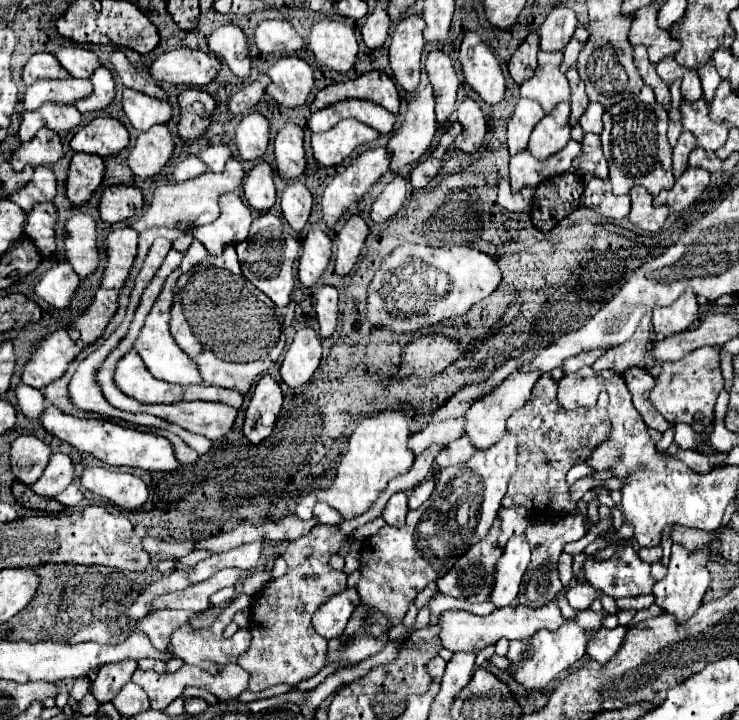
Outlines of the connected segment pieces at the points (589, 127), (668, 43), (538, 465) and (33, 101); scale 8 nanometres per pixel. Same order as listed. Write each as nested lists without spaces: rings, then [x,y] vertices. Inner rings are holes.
[[[590,103],[584,115],[580,117],[580,125],[584,131],[592,133],[602,133],[602,115],[604,115],[604,105],[602,103]]]
[[[658,3],[646,5],[634,13],[632,29],[630,29],[630,43],[648,45],[648,57],[652,63],[658,63],[662,57],[670,57],[680,49],[680,41],[670,35],[668,29],[658,25]]]
[[[544,373],[536,381],[528,403],[516,409],[508,419],[508,431],[518,437],[518,469],[508,483],[502,505],[524,505],[530,517],[536,517],[538,521],[552,521],[562,513],[574,513],[576,505],[572,499],[568,501],[566,473],[576,463],[582,463],[584,457],[588,457],[588,453],[608,435],[606,411],[560,409],[556,403],[556,385],[558,383],[550,377],[550,373]]]
[[[38,79],[26,89],[24,95],[24,107],[26,109],[38,109],[42,103],[72,103],[74,99],[86,97],[86,93],[92,93],[92,85],[88,79]]]

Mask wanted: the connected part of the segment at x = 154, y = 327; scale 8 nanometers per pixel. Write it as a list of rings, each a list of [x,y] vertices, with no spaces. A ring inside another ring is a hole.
[[[194,241],[188,251],[184,253],[184,259],[182,263],[168,275],[152,311],[148,313],[146,321],[144,321],[144,327],[140,331],[140,335],[136,337],[134,341],[134,349],[138,351],[138,355],[142,357],[146,369],[152,373],[152,377],[156,379],[162,379],[162,381],[168,381],[168,383],[180,383],[180,385],[192,385],[192,383],[202,383],[202,377],[200,373],[196,371],[196,365],[192,359],[188,359],[188,355],[184,355],[178,345],[172,341],[172,335],[168,333],[168,313],[170,313],[170,305],[172,305],[172,289],[174,289],[174,283],[176,283],[176,277],[180,277],[180,273],[192,269],[192,265],[204,261],[208,257],[208,251],[204,249],[204,245],[200,241]]]

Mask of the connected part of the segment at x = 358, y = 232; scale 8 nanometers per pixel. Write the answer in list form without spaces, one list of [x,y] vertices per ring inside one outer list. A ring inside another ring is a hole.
[[[358,213],[344,223],[342,231],[336,235],[336,267],[334,269],[338,275],[350,273],[350,269],[358,261],[366,235],[368,235],[368,225]]]

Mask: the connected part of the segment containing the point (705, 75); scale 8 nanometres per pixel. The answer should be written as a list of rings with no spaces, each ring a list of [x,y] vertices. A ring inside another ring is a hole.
[[[708,61],[706,65],[698,67],[698,75],[702,79],[702,89],[704,89],[704,99],[712,101],[716,85],[720,85],[720,75],[716,73],[716,67],[712,61]]]

